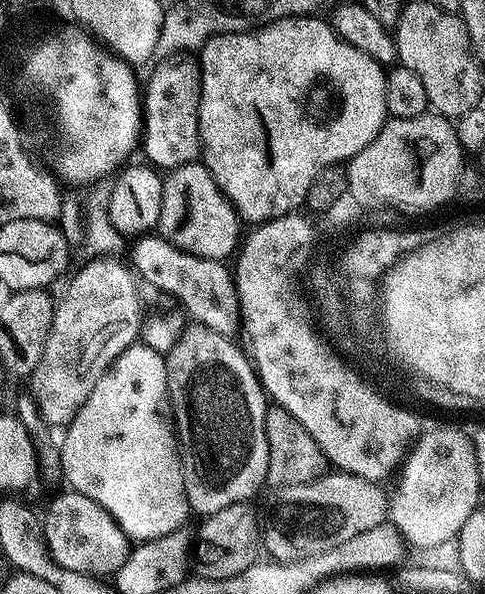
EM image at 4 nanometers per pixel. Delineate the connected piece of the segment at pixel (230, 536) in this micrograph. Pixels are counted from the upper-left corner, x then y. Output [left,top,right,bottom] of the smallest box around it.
[193,502,261,578]

